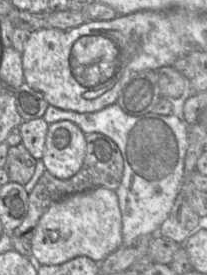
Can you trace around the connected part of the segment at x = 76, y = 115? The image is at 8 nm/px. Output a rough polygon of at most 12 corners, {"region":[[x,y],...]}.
{"region":[[49,105],[116,143],[122,247],[157,235],[185,182],[189,126],[175,115]]}

